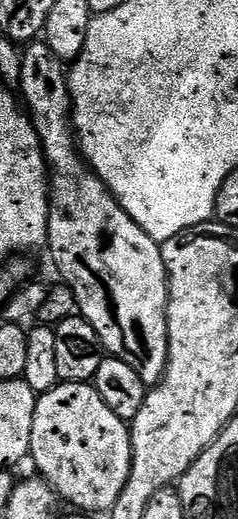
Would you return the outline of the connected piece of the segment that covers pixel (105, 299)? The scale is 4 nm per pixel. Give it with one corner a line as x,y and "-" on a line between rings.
35,42
27,44
22,48
22,65
20,66
20,96
24,101
25,111
34,122
36,134
42,140
42,152
46,156
46,167
50,177
50,217
48,218
48,249
50,256
54,259
54,264
58,267
61,283
66,284
72,290
72,294
78,303
78,312
100,334
100,342
105,346
107,353
113,359
128,362
136,374
147,386
159,384
162,381
162,375
166,372
168,362
168,318
166,317
166,308
170,304
170,282
166,279
166,267
162,257
162,244
153,240
144,230
134,221
130,215
120,206
120,202
108,190
108,186
94,173
94,169
86,163
79,145
76,143
76,133
72,127
72,105
70,102
70,81
68,79
67,69
63,61
60,61
52,54
52,50
45,42

